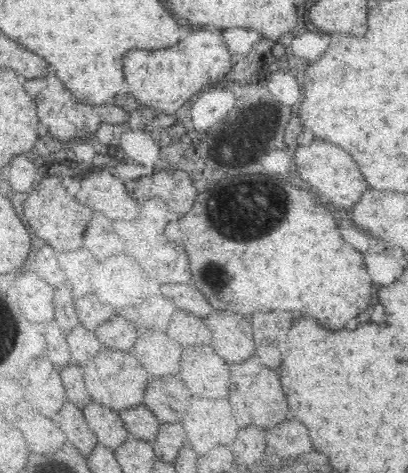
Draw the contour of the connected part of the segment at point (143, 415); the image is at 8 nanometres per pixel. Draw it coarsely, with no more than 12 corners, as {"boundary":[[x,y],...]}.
{"boundary":[[144,403],[120,410],[131,438],[152,439],[161,424]]}

